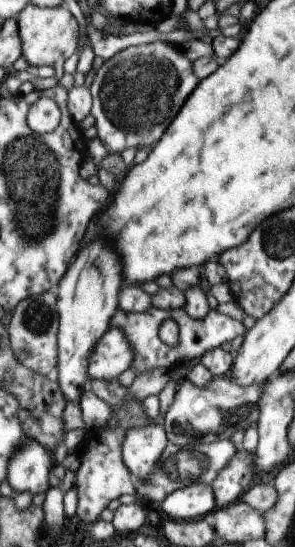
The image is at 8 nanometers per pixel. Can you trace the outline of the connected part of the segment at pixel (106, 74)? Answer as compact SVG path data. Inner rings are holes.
M151 42L146 44L141 44L138 46L129 46L125 49L118 51L108 60L105 60L100 68L94 73L91 85L89 87L89 93L91 96L91 107L90 114L93 116L96 136L99 138L101 145L106 149L107 152L120 153L123 149L127 149L131 147L131 149L139 149L143 148L148 150L154 143L163 135L163 131L165 131L165 127L171 123L171 119L177 115L177 111L179 111L179 107L183 105L183 101L185 101L185 97L195 89L195 85L197 85L197 79L193 75L191 69L191 62L184 56L183 50L177 45L170 44L167 42Z

